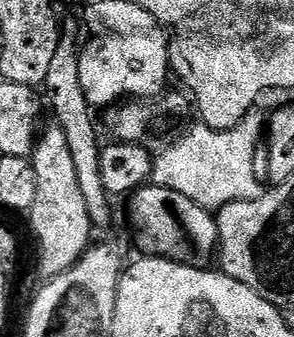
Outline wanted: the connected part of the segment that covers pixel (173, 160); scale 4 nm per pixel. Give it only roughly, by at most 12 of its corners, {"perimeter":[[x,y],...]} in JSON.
{"perimeter":[[264,117],[195,125],[154,157],[153,184],[211,211],[260,199]]}

